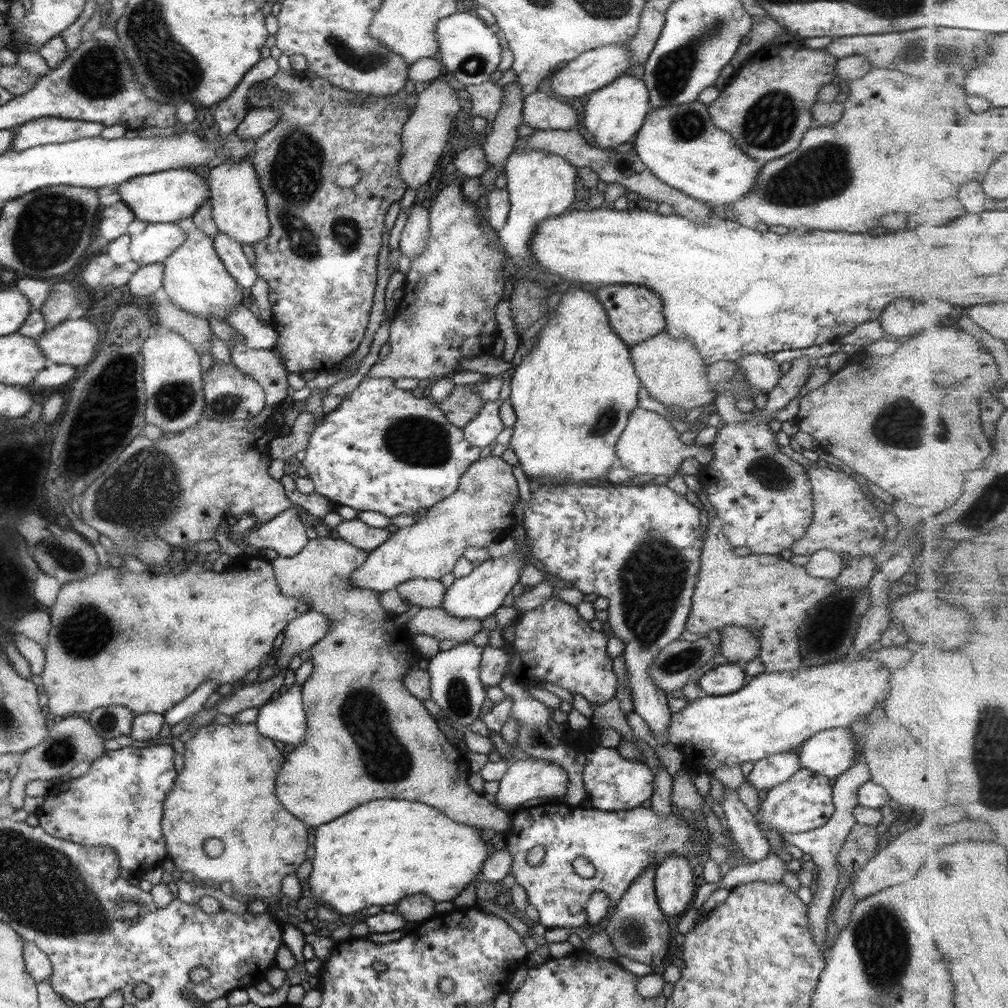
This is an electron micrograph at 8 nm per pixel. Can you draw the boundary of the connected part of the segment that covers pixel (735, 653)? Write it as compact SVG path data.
M744 626L723 627L719 633L722 636L721 654L726 656L730 663L739 660L749 663L758 656L761 644Z

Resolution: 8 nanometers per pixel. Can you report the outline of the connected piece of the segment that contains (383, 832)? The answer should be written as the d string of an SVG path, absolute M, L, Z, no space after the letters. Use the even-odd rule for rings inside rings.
M372 800L368 804L362 804L356 810L348 812L348 814L340 816L340 818L336 818L332 822L316 827L316 832L314 832L316 834L316 842L314 842L314 850L316 850L316 854L314 854L314 870L312 870L312 874L309 874L310 880L308 880L310 897L301 896L298 900L298 908L301 912L306 912L310 908L315 908L317 904L334 906L333 909L343 918L344 916L364 911L368 906L396 905L396 902L400 902L404 896L410 896L410 894L426 894L426 896L430 896L436 902L451 902L462 890L466 890L468 884L481 871L483 862L489 857L486 842L482 841L480 833L481 831L473 826L458 824L450 820L443 812L427 804L414 804L414 802L408 802L408 800Z

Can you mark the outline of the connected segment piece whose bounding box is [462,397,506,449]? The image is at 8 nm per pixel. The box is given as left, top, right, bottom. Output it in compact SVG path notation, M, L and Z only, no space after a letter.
M498 397L495 401L487 402L476 418L463 429L464 438L478 448L486 448L496 441L496 436L504 430L505 426L498 415L500 405L506 400Z

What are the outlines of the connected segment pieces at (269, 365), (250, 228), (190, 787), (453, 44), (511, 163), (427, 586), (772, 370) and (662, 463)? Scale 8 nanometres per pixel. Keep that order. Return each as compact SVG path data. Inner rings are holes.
M236 331L234 334L234 344L230 349L231 363L239 368L243 373L250 375L266 393L266 406L276 405L279 402L283 402L286 396L288 396L288 381L287 370L284 364L282 364L280 358L278 358L275 350L264 350L250 348L245 341L245 338Z
M251 159L224 161L210 168L206 181L209 188L209 201L213 206L212 218L220 231L240 244L251 246L269 235L271 225L267 216L267 200Z
M216 720L215 722L200 727L194 737L192 737L186 745L180 746L179 749L182 751L185 758L185 767L176 777L172 790L169 792L163 804L162 828L170 860L172 860L182 872L190 872L190 874L193 874L194 880L198 883L216 885L216 882L230 882L233 890L238 892L238 894L243 894L248 898L253 897L258 900L268 898L268 896L272 896L273 894L278 894L278 892L281 891L281 882L284 876L286 876L286 874L296 873L296 868L301 866L302 862L306 860L306 848L308 848L308 840L306 840L306 838L308 838L309 828L307 824L304 824L304 822L298 820L293 814L290 814L290 812L278 802L278 798L276 798L276 779L285 761L282 751L280 752L276 745L274 745L274 740L260 734L255 723L240 724L239 722L228 720ZM208 838L219 838L224 843L224 852L216 859L210 858L203 850L204 842L206 842Z
M458 10L440 20L436 32L439 52L442 55L441 64L462 85L480 85L490 81L492 74L499 70L505 44L499 32L493 32L490 25L484 23L480 17L469 14L467 10Z
M528 150L528 152L513 152L513 154L506 160L505 175L507 178L507 185L505 189L509 194L510 211L508 221L504 226L504 229L498 232L499 240L505 246L505 252L508 256L512 257L516 266L518 266L519 274L526 276L527 279L533 280L527 272L532 270L532 265L535 266L533 258L531 258L531 252L529 252L529 240L536 229L536 226L542 222L542 220L548 220L552 216L560 216L564 214L566 208L574 202L576 198L576 177L577 167L572 166L562 156L556 156L550 154L550 152L544 152L544 150Z
M414 579L400 584L396 590L403 600L424 609L440 607L447 589L440 580Z
M744 353L743 355L744 358L737 371L742 370L745 380L751 382L753 387L770 392L783 375L772 354Z
M641 407L633 408L630 411L627 425L624 427L620 440L616 444L617 458L619 464L628 470L640 474L654 474L654 476L672 477L676 469L680 468L685 458L693 457L702 466L710 463L714 457L712 445L698 446L694 443L685 444L681 435L664 416L656 411L646 410Z

